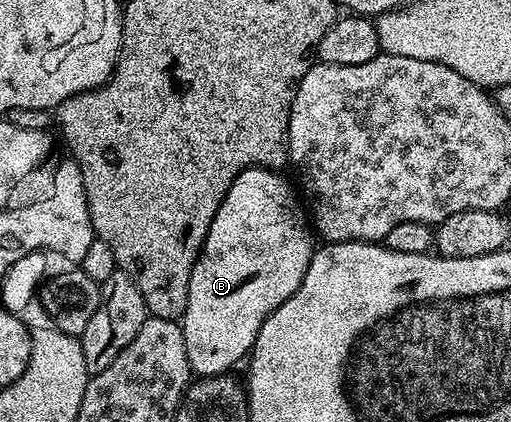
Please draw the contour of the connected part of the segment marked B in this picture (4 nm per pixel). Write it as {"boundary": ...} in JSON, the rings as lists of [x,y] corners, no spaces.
{"boundary":[[[247,168],[241,174],[237,174],[233,186],[229,186],[229,190],[225,194],[225,198],[209,226],[209,234],[205,238],[203,248],[195,258],[193,274],[189,278],[189,302],[185,306],[185,314],[181,317],[181,323],[183,325],[183,333],[185,334],[185,354],[189,358],[192,373],[196,377],[221,376],[230,373],[232,371],[231,367],[239,359],[242,361],[250,353],[252,346],[255,345],[257,334],[265,322],[265,318],[273,310],[277,310],[277,306],[281,306],[281,302],[285,302],[295,293],[297,286],[301,286],[301,278],[305,278],[305,270],[309,270],[309,262],[311,261],[313,251],[313,243],[311,244],[313,232],[309,227],[309,216],[293,184],[293,189],[291,189],[290,182],[285,177],[279,175],[283,174],[270,168]]]}

